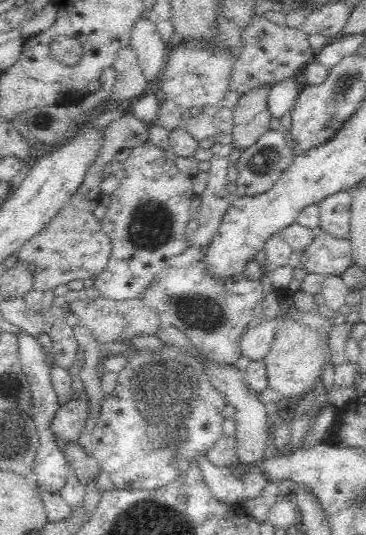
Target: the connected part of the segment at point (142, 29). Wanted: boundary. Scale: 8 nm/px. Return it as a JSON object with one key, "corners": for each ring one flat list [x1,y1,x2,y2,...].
{"corners":[[139,19,130,33,130,46,136,53,138,64,151,81,159,78,166,64,170,45,166,44,150,19]]}

